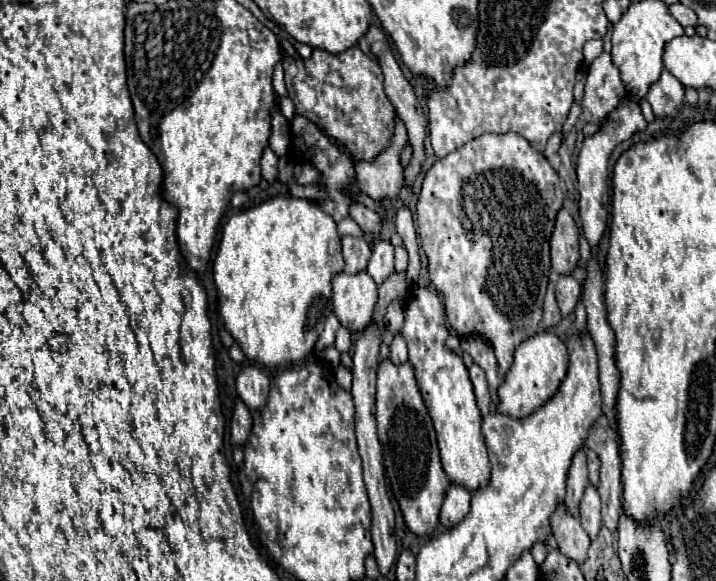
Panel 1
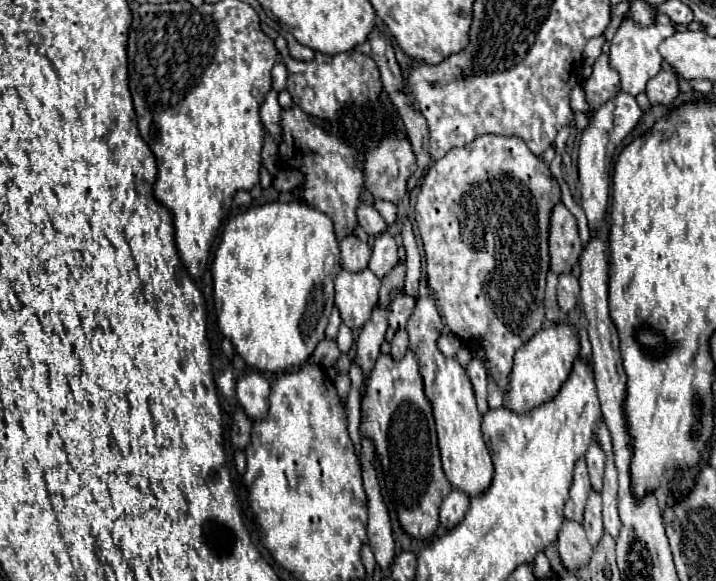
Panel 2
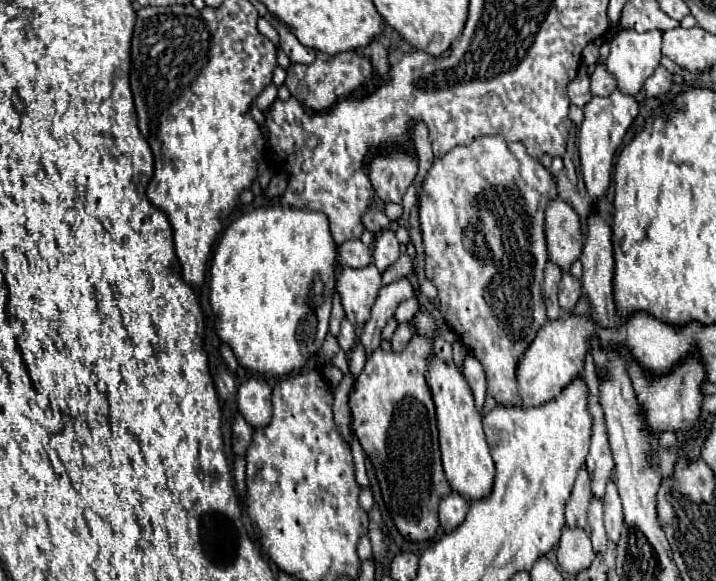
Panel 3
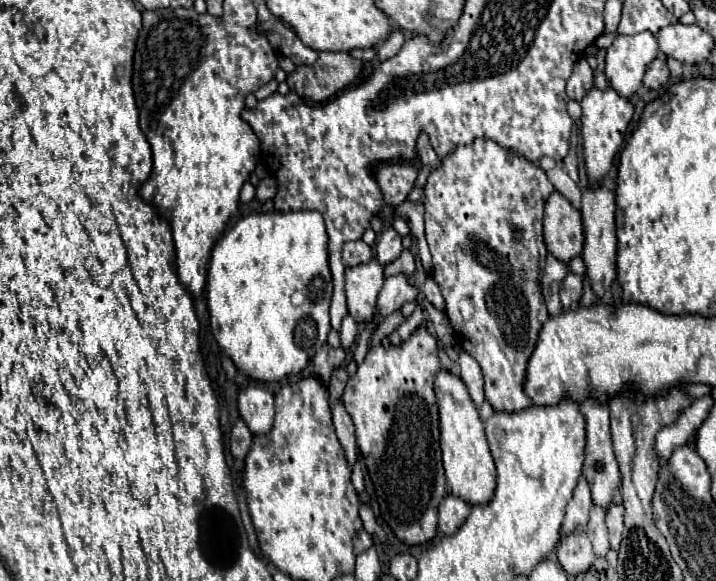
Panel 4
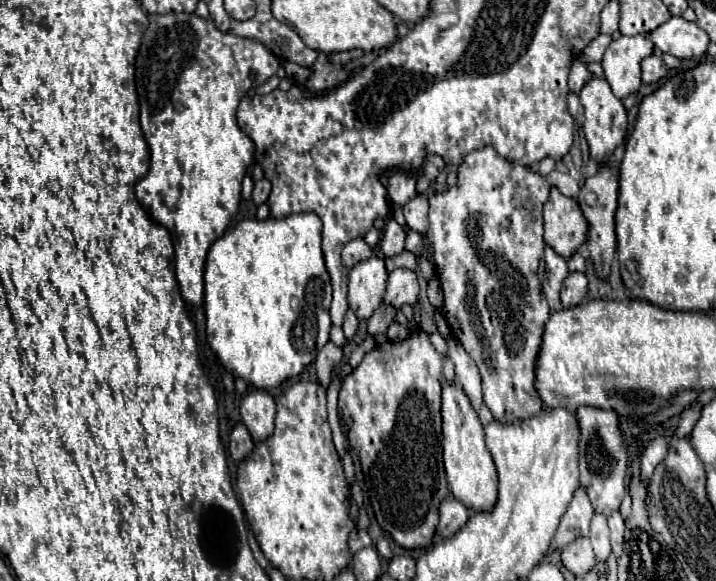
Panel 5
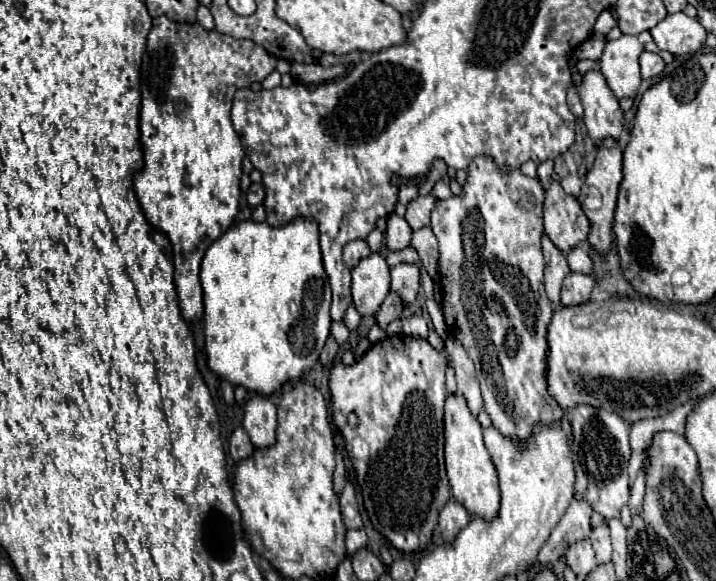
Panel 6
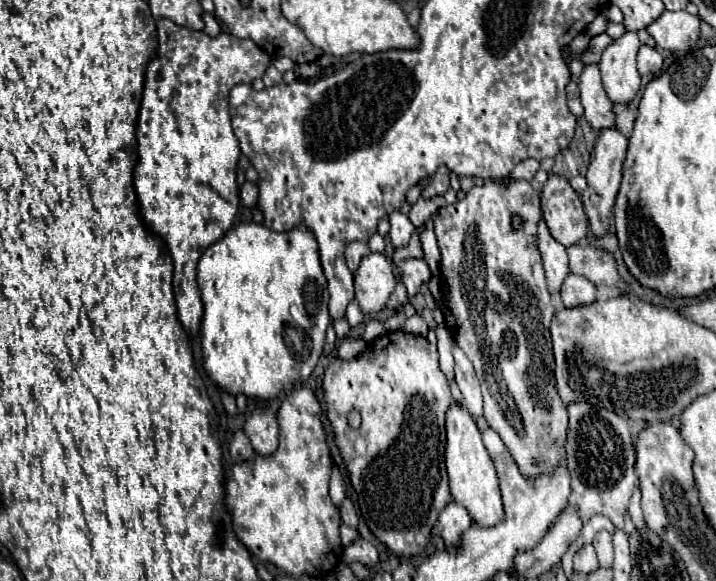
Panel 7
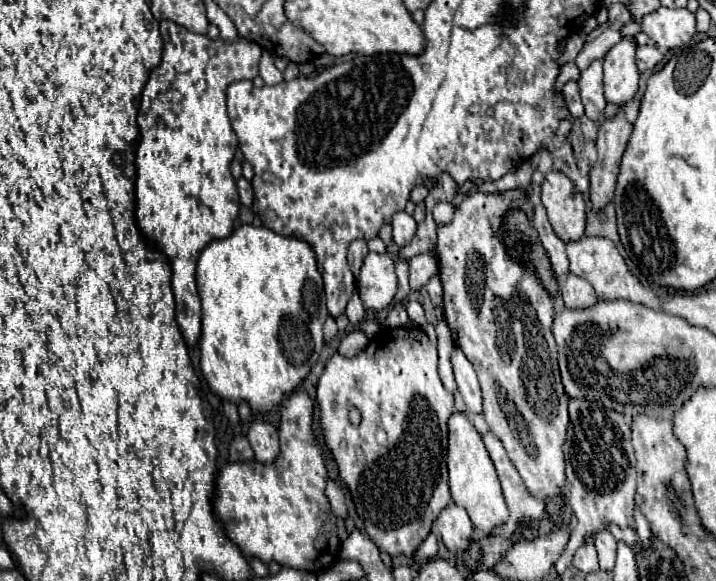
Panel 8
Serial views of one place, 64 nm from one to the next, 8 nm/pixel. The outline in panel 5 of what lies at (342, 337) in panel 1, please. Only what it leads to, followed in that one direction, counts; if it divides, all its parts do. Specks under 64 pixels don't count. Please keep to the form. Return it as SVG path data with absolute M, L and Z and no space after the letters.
M352 310L346 312L346 318L344 318L342 328L344 328L346 338L352 338L352 336L354 336L354 332L356 332L356 328L358 328L358 318L356 318L356 314L354 314Z

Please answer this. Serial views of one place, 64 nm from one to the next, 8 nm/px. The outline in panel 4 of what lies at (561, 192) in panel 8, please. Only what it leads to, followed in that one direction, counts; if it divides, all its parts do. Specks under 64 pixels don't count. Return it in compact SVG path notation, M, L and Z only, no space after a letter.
M552 192L544 208L544 242L558 260L570 262L582 252L582 214L560 192Z

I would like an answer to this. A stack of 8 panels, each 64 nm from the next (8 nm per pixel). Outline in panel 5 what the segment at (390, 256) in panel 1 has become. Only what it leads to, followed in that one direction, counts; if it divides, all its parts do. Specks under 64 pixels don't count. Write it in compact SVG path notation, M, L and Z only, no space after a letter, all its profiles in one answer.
M390 216L386 222L386 228L382 232L382 240L380 240L380 252L388 258L388 256L396 256L404 250L404 240L406 240L406 230Z

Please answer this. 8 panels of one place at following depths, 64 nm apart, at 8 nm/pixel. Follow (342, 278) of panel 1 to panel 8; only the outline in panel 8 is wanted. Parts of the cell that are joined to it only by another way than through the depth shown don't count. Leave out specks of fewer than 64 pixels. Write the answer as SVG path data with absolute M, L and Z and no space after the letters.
M370 252L364 258L360 278L356 282L360 298L366 310L384 310L392 304L398 280L394 272L394 262L388 254Z

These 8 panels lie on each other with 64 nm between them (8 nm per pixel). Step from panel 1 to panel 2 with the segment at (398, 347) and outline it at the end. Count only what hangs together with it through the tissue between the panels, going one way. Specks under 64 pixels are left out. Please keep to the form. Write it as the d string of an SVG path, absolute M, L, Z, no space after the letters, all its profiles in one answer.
M406 328L396 330L396 336L394 336L394 340L392 340L390 346L392 346L392 356L396 360L400 360L404 356L404 352L408 350L408 332L406 332Z

